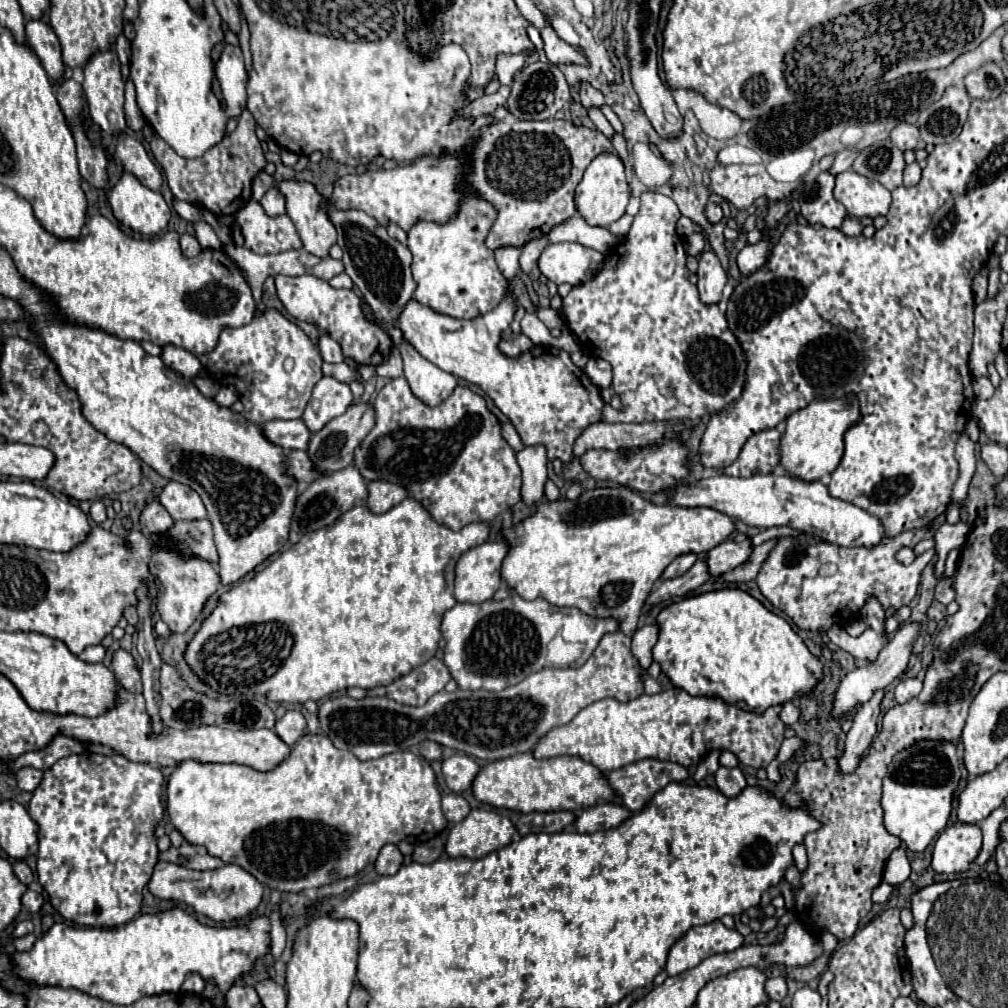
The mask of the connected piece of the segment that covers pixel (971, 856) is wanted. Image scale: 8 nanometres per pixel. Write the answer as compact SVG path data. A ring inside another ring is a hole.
M955 823L947 827L933 847L933 869L937 873L967 871L981 849L979 825Z

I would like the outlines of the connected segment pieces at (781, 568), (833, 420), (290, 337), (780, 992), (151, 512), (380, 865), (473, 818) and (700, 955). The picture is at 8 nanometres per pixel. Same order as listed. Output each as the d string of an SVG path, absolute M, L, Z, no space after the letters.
M939 515L929 527L905 531L899 537L891 537L889 543L881 543L881 547L873 549L843 549L805 533L797 537L777 537L777 545L767 555L755 581L763 597L769 599L775 609L787 613L799 629L821 633L829 631L831 625L847 627L871 597L875 597L885 611L889 607L899 609L915 599L921 571L937 551L933 549L919 555L911 565L899 563L895 553L905 545L917 545L919 541L933 537L935 527L943 521L945 515Z
M851 395L841 397L841 399L815 399L815 401L811 401L805 409L799 409L787 417L787 431L783 433L783 439L781 439L781 465L785 467L785 471L789 475L797 475L799 479L821 479L823 475L833 473L837 463L841 461L843 451L845 451L843 437L845 437L847 429L851 429L859 421L861 421L859 403Z
M273 309L245 327L225 329L215 351L199 355L199 361L211 377L217 377L217 371L225 371L223 383L235 385L245 407L243 417L255 425L273 419L299 419L315 383L323 377L323 359L313 341L303 329Z
M777 975L777 977L767 979L765 991L771 997L771 1001L783 1001L783 997L787 995L787 981L785 981L785 977Z
M157 499L149 503L141 513L141 531L145 531L147 535L163 535L171 525L173 525L173 519L157 503Z
M385 845L375 861L375 871L379 875L395 875L403 863L403 855L397 845Z
M471 809L471 813L451 827L445 853L449 857L481 859L491 851L507 847L515 839L515 825L509 817L491 809Z
M719 919L691 927L681 939L675 941L667 955L667 967L665 971L669 975L679 975L687 969L697 967L703 959L717 955L717 953L727 953L735 951L743 945L743 935L737 933L737 929L725 927Z

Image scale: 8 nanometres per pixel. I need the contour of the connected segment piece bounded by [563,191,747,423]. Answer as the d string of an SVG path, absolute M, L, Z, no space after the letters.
M645 191L641 193L641 209L639 213L635 215L635 221L631 225L631 231L625 235L625 239L621 239L613 249L611 253L605 257L605 265L603 269L587 283L579 285L579 287L573 287L571 293L563 299L563 315L567 319L567 325L569 329L575 333L575 337L579 339L581 347L589 353L589 355L595 355L595 357L601 357L605 359L611 367L613 367L613 385L611 389L615 391L615 395L619 395L621 403L625 405L623 411L615 411L615 409L605 409L605 421L607 423L645 423L645 421L665 421L665 419L701 419L705 415L711 415L711 413L717 413L721 409L725 409L727 405L739 401L743 389L745 389L745 381L747 381L747 359L745 359L745 353L741 349L741 343L739 339L731 333L729 325L727 325L727 317L725 313L719 309L719 305L707 305L699 299L699 291L697 287L689 281L689 271L685 267L685 259L687 259L687 253L683 249L683 241L681 237L677 235L677 221L679 221L681 213L675 205L673 199L669 199L667 195L661 195L661 193L655 193L655 191Z

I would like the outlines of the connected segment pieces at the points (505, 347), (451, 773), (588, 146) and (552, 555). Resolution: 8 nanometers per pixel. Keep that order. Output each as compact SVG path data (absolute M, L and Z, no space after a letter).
M519 335L519 337L513 339L513 341L501 341L501 343L499 343L499 349L501 349L507 357L517 357L517 355L529 351L531 347L533 347L533 343L531 343L525 335Z
M457 753L457 755L443 761L443 775L445 775L447 787L455 793L469 791L479 771L481 771L481 767L469 755Z
M497 121L481 127L473 133L473 143L467 143L459 153L441 153L441 155L423 155L421 159L395 167L395 169L377 169L365 171L363 175L345 175L335 183L333 205L341 209L361 209L367 215L375 217L381 225L395 221L401 229L409 231L417 221L435 221L449 223L457 215L459 207L467 197L479 197L493 205L497 219L485 237L489 249L497 247L523 247L533 239L547 235L555 225L567 221L575 215L573 193L585 167L601 153L613 153L611 141L597 129L583 125L573 125L569 121Z
M629 487L595 489L585 491L577 501L559 499L555 503L541 503L529 519L521 521L513 529L507 529L503 535L511 547L503 559L501 577L523 599L541 597L557 607L579 607L587 615L615 617L621 623L619 629L631 637L637 629L643 601L665 567L679 555L703 555L711 551L733 531L735 521L729 515L709 507L687 509L675 505L653 505Z

